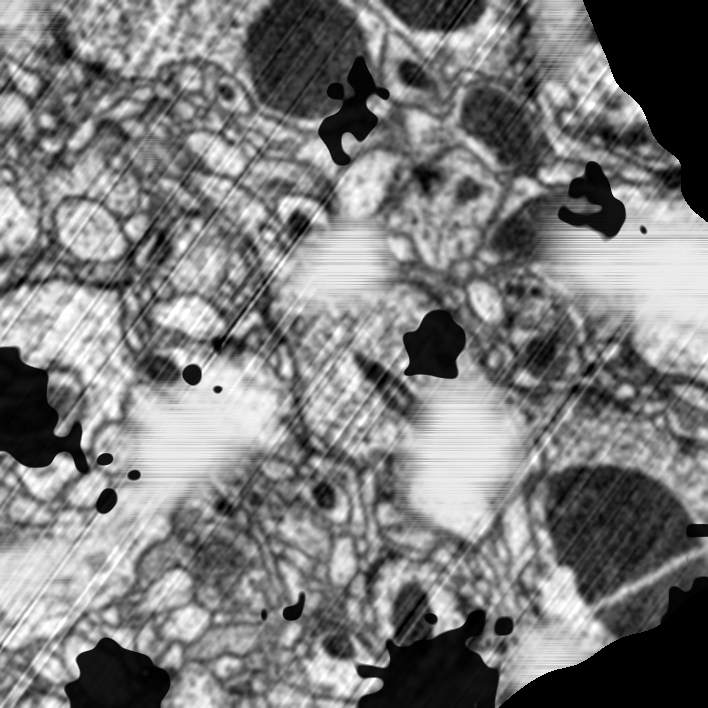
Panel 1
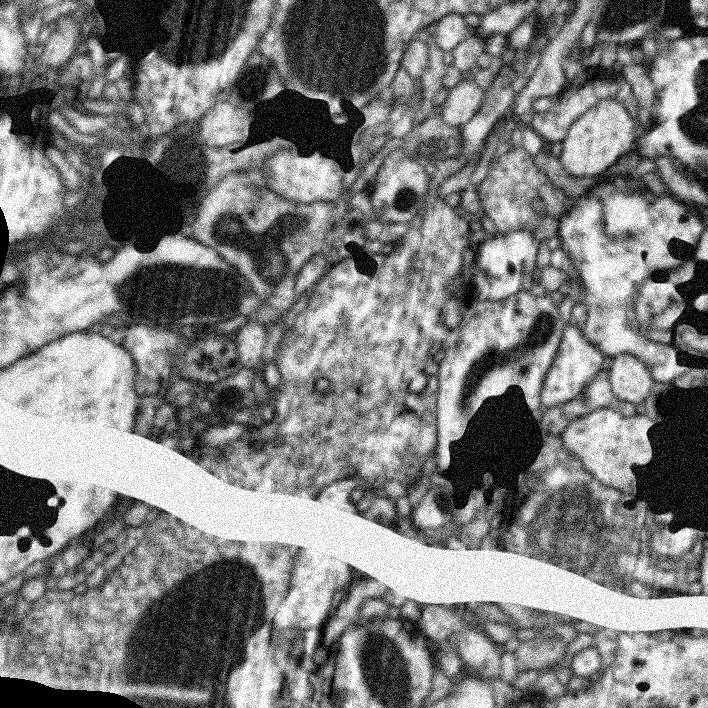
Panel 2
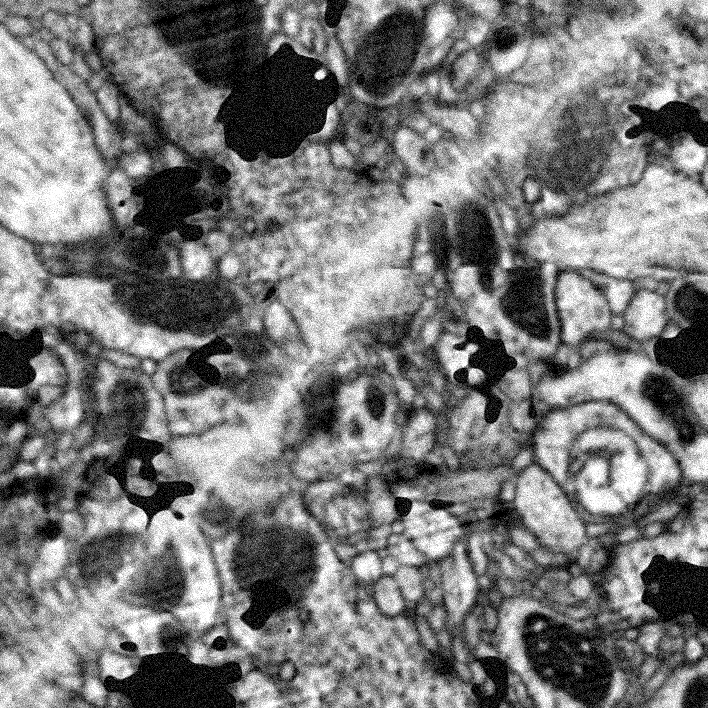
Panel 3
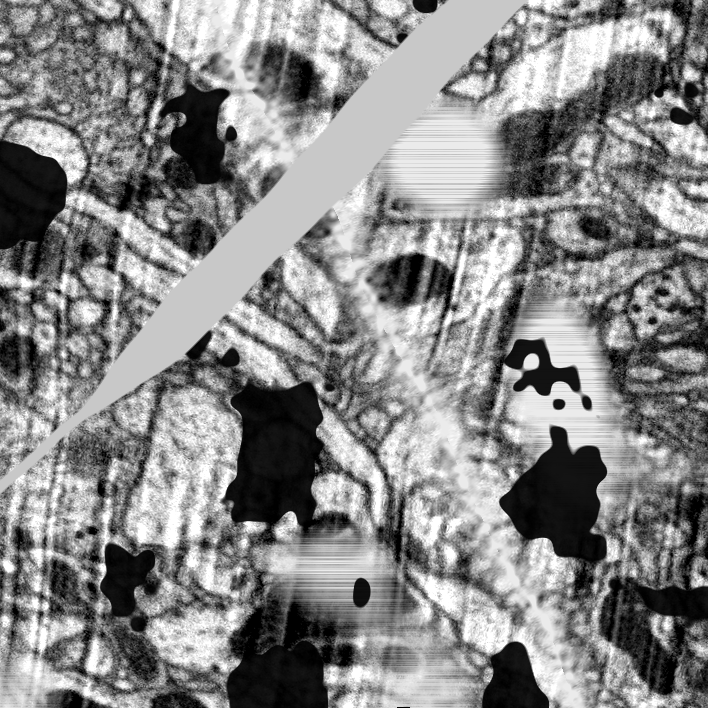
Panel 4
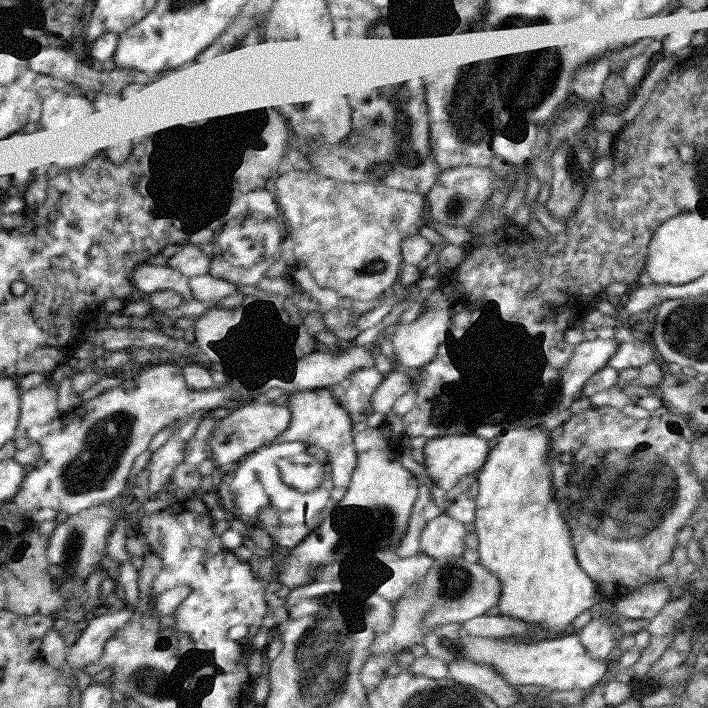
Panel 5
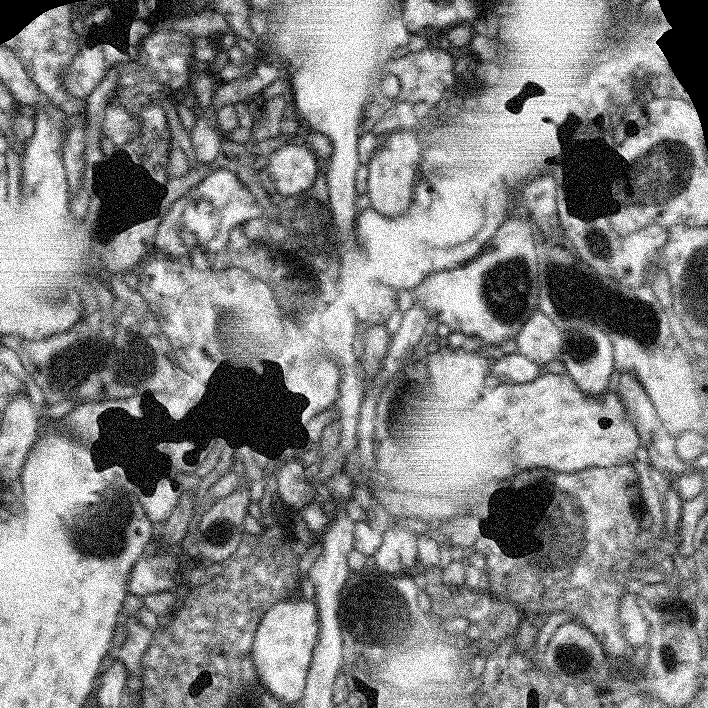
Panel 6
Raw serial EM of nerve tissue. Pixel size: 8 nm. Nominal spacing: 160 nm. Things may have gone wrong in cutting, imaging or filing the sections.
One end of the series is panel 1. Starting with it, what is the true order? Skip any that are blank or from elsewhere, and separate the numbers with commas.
1, 2, 3, 5, 6, 4

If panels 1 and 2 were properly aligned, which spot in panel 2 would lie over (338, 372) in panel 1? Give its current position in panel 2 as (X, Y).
(412, 349)

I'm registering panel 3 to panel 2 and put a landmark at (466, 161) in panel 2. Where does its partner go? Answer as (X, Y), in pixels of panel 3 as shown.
(424, 458)

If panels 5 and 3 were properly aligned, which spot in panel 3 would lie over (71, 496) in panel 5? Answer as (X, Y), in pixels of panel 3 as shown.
(608, 687)

